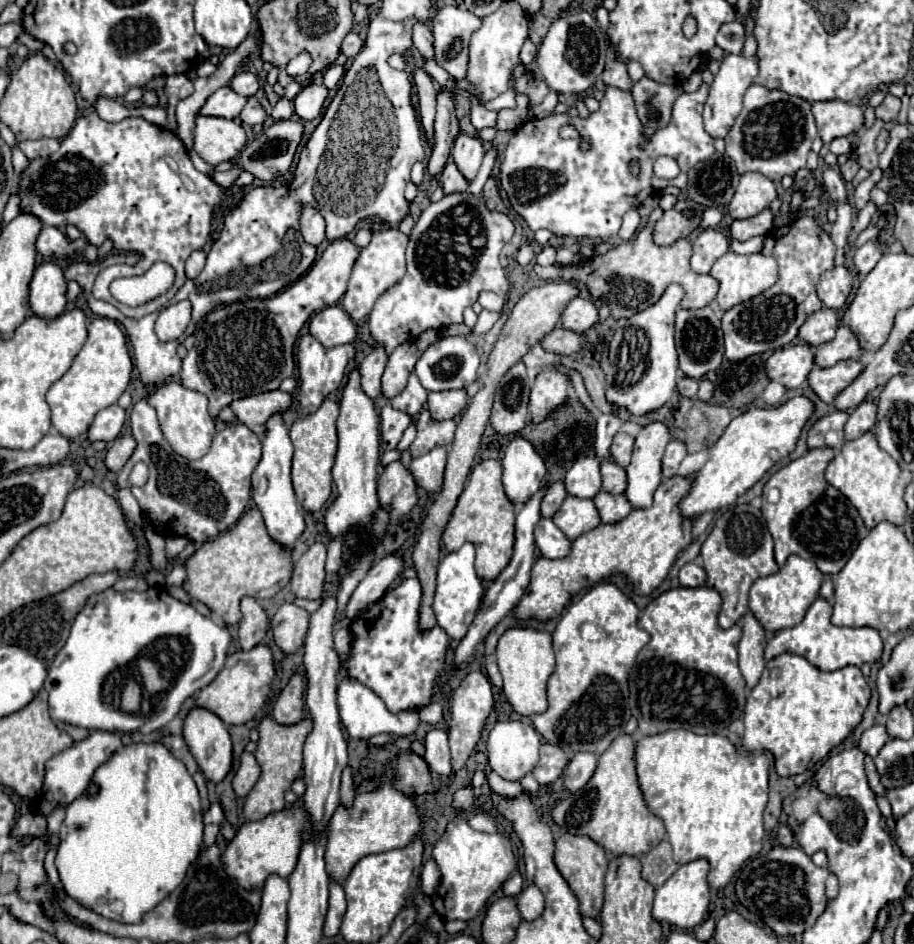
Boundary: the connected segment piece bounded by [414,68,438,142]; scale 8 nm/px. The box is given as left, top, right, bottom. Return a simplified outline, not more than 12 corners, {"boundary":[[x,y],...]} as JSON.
{"boundary":[[416,68],[414,86],[422,128],[432,142],[436,88],[432,78]]}

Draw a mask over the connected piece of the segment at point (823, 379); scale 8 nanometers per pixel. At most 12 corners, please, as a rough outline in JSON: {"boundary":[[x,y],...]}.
{"boundary":[[860,360],[814,368],[814,392],[828,404],[864,370]]}

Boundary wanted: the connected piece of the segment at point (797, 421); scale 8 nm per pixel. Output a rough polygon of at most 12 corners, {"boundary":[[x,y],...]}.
{"boundary":[[794,396],[736,416],[680,512],[736,502],[786,458],[814,414]]}

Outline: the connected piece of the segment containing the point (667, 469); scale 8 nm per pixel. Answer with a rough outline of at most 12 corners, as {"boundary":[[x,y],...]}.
{"boundary":[[672,440],[662,458],[664,478],[672,478],[688,454],[686,444]]}

